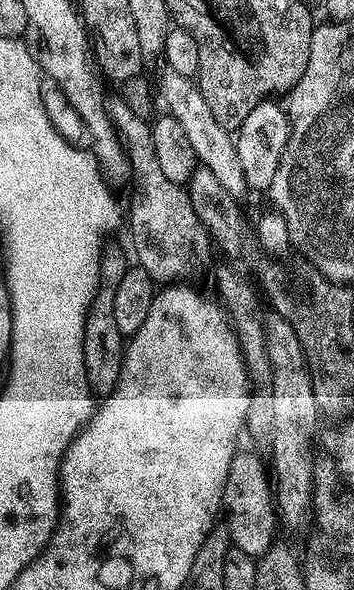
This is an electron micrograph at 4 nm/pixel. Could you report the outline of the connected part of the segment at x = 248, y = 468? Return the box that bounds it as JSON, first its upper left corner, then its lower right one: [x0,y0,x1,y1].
[223,452,277,559]

